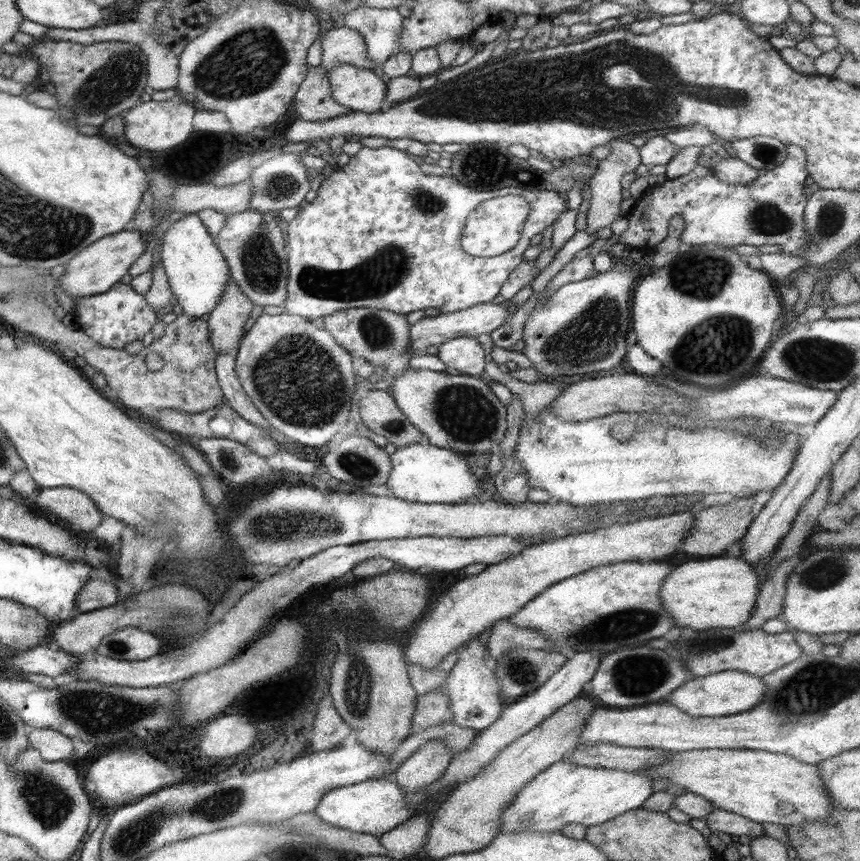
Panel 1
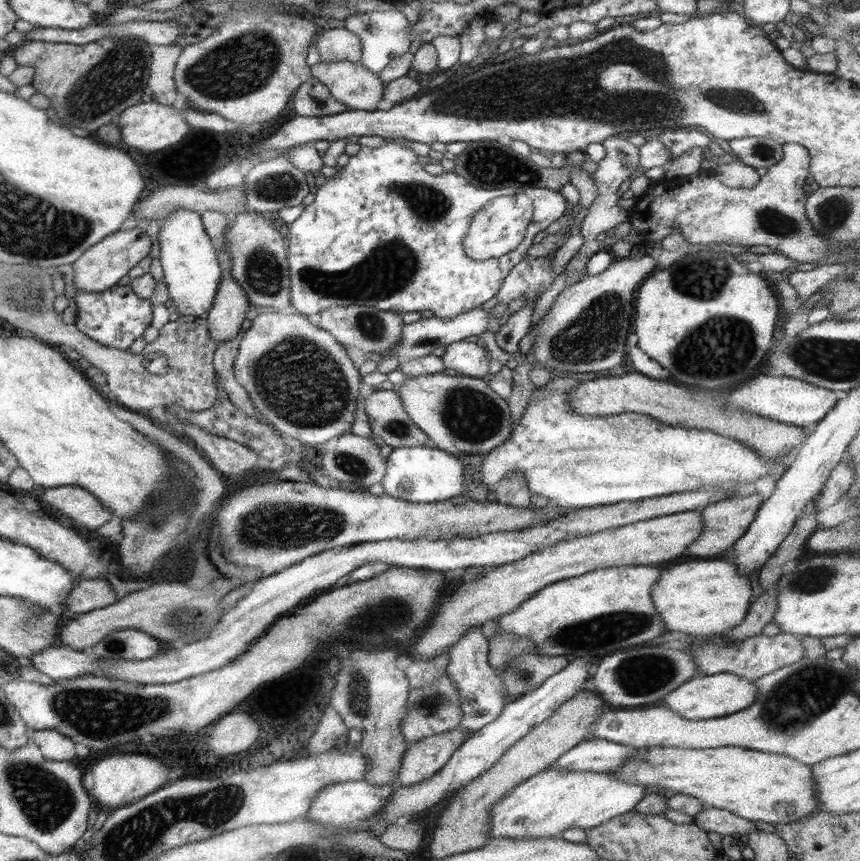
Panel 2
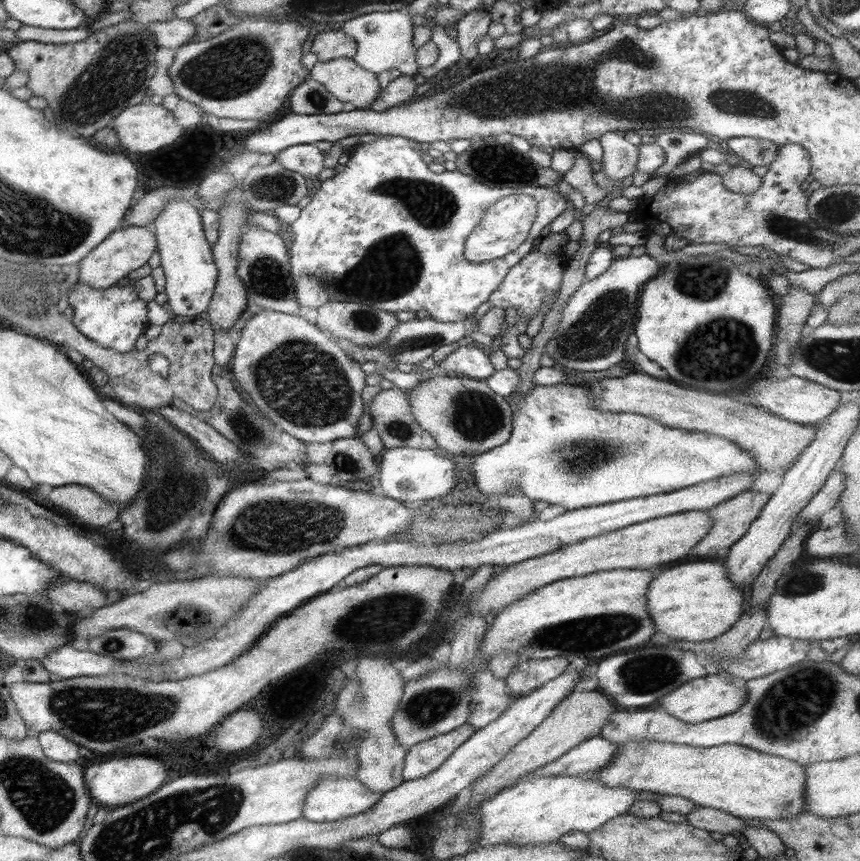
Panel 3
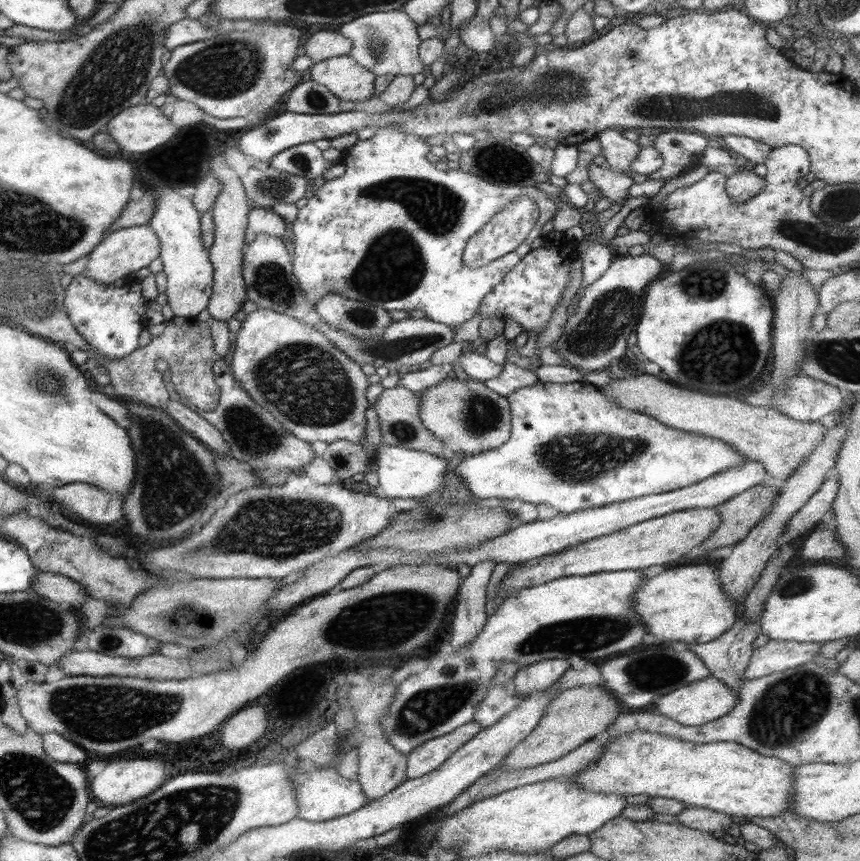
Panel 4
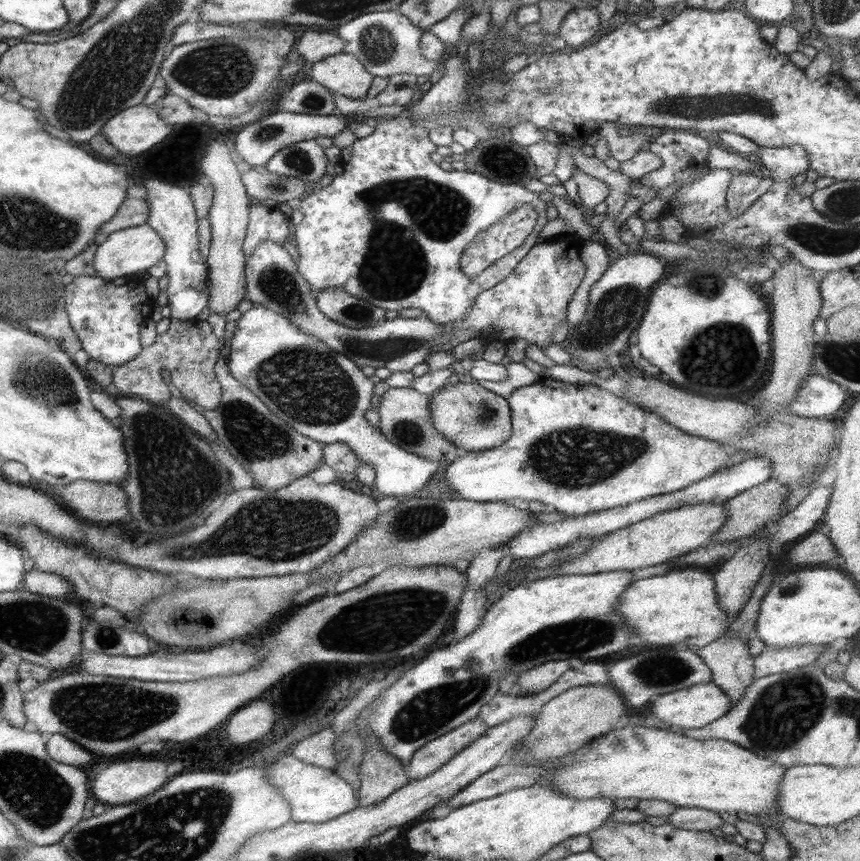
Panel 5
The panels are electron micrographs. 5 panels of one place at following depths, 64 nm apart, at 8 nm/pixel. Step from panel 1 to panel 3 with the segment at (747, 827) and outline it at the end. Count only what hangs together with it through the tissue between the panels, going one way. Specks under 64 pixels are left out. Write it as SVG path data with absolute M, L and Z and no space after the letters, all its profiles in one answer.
M697 807L687 814L684 820L689 826L709 832L720 832L721 835L729 835L732 830L741 832L745 826L741 819L727 814L725 811L714 808Z

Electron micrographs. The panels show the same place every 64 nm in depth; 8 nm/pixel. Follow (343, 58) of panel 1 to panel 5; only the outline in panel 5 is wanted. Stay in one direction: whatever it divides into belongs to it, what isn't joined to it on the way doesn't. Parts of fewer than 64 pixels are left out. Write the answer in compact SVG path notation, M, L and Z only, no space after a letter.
M325 30L305 31L294 42L294 50L300 54L301 59L310 65L325 56L341 53L344 42L337 35L329 34Z

